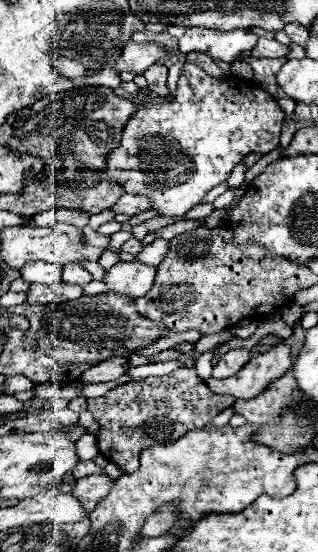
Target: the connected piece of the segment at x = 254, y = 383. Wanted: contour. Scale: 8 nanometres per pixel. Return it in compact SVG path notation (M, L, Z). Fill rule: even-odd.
M280 339L276 347L272 347L268 353L252 353L250 361L244 365L244 369L240 369L240 373L228 379L210 377L206 383L212 389L212 393L232 395L238 399L252 399L258 393L262 393L270 381L290 371L292 365L294 357L290 345L284 339Z

